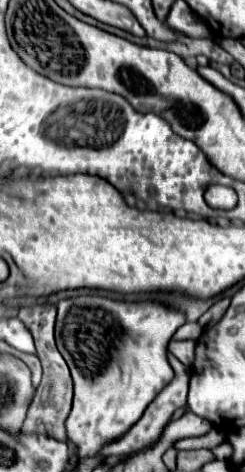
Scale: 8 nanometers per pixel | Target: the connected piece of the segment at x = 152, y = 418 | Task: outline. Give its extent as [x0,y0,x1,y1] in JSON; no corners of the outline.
[100,351,190,455]

